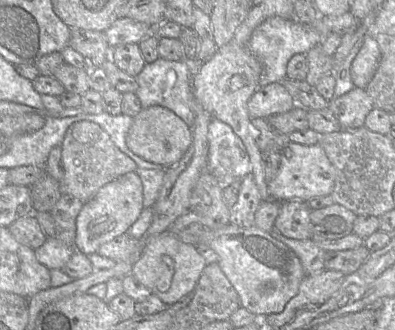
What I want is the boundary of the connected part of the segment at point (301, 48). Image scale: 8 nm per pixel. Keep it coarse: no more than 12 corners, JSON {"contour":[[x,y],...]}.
{"contour":[[272,17],[248,43],[262,65],[259,86],[283,82],[296,54],[325,35],[295,19]]}

